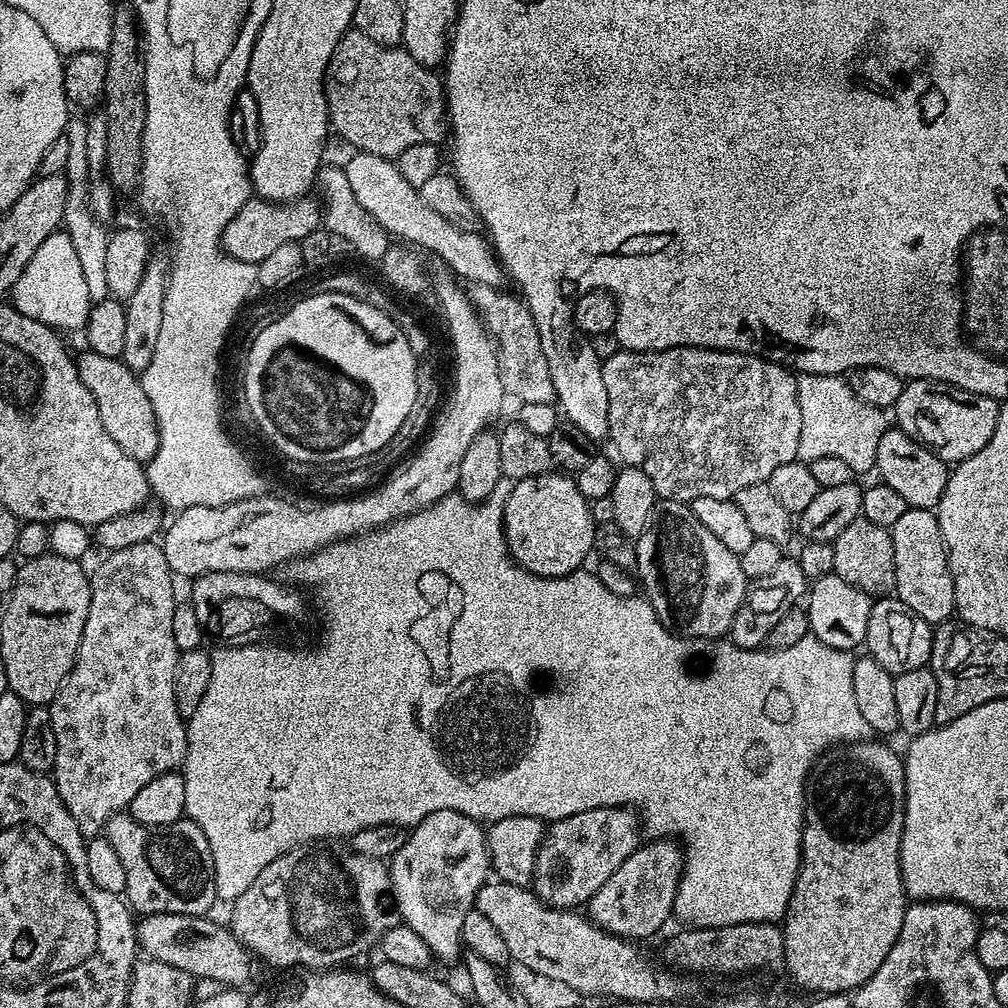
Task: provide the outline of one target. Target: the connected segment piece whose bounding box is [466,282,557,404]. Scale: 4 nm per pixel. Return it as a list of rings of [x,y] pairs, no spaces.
[[[469,283],[466,288],[470,302],[476,307],[476,313],[484,323],[489,338],[496,347],[496,357],[498,358],[498,374],[502,378],[502,386],[509,397],[512,396],[516,402],[525,404],[526,402],[546,402],[553,403],[557,399],[554,382],[550,378],[550,368],[547,365],[546,357],[539,345],[538,325],[535,316],[530,314],[527,304],[519,295],[510,296],[501,287],[494,288],[485,284]]]

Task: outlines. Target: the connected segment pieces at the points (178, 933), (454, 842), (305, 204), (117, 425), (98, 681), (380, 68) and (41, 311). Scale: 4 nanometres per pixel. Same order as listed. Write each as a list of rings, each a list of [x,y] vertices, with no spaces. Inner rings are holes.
[[[150,914],[140,916],[135,921],[136,943],[139,951],[144,952],[152,960],[157,960],[160,966],[174,966],[178,970],[186,970],[194,978],[200,976],[204,980],[213,980],[216,986],[244,986],[252,976],[253,953],[238,942],[235,931],[231,927],[223,928],[218,921],[208,916],[194,914]]]
[[[434,810],[434,814],[430,814],[426,818],[422,818],[422,822],[415,825],[415,827],[408,832],[408,841],[406,841],[406,843],[402,846],[402,850],[398,850],[393,854],[392,857],[390,857],[388,873],[390,874],[390,882],[392,883],[392,898],[394,901],[394,908],[398,913],[399,919],[402,921],[403,927],[414,930],[414,934],[418,934],[418,938],[422,938],[422,942],[426,942],[426,946],[430,951],[432,951],[432,955],[437,961],[441,960],[441,962],[444,964],[452,964],[456,960],[457,963],[462,956],[460,940],[462,944],[466,914],[473,911],[478,890],[489,879],[490,876],[488,842],[486,839],[486,832],[482,827],[481,821],[472,820],[466,814],[455,812],[454,810]]]
[[[249,198],[230,218],[230,222],[224,231],[222,247],[229,256],[242,262],[250,262],[257,265],[262,258],[270,255],[277,246],[294,244],[306,238],[315,228],[321,227],[322,208],[309,198],[297,198],[283,202],[273,202],[263,198]]]
[[[87,350],[81,352],[81,356],[75,357],[76,369],[86,390],[90,390],[90,394],[94,394],[98,414],[106,426],[106,434],[110,434],[110,438],[114,438],[114,442],[118,442],[118,446],[122,446],[122,450],[131,460],[141,462],[152,460],[160,445],[160,431],[154,414],[154,406],[150,402],[150,398],[146,398],[146,390],[140,384],[137,373],[133,372],[131,368],[127,368],[121,359],[102,358],[102,354],[94,354]]]
[[[148,540],[109,552],[104,558],[96,573],[93,571],[90,576],[90,610],[86,614],[76,661],[48,708],[56,743],[56,789],[80,835],[85,838],[99,837],[109,818],[125,811],[146,782],[177,771],[188,752],[186,720],[174,698],[174,678],[178,674],[181,653],[174,642],[174,610],[178,597],[164,549],[159,543]]]
[[[345,32],[328,63],[324,75],[324,97],[328,99],[328,119],[331,127],[354,146],[353,149],[378,157],[397,158],[406,148],[420,143],[439,145],[450,132],[448,105],[444,81],[435,71],[423,68],[403,46],[389,46],[366,38],[366,34]]]
[[[67,232],[50,233],[38,250],[34,250],[34,258],[26,262],[26,270],[22,270],[12,288],[10,300],[23,316],[34,318],[34,322],[42,322],[47,328],[56,329],[57,333],[83,333],[94,302],[78,263],[78,250],[74,250],[74,242],[70,242]]]

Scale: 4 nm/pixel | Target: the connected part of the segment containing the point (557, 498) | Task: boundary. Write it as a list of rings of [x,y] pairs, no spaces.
[[[553,470],[541,476],[531,476],[513,483],[504,507],[504,537],[508,543],[508,555],[520,567],[539,576],[558,578],[585,567],[584,559],[592,556],[597,524],[591,518],[591,503],[578,490],[571,475]]]

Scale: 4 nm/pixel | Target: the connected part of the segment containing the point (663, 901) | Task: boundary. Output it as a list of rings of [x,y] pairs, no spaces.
[[[656,838],[641,843],[639,848],[610,874],[610,878],[593,894],[586,905],[593,924],[612,936],[641,942],[648,940],[673,915],[680,873],[684,871],[684,853],[679,843],[668,838]]]

